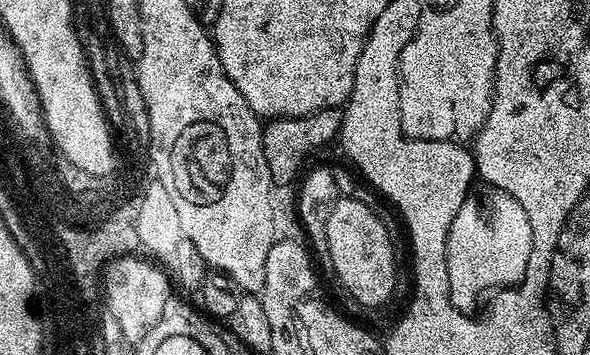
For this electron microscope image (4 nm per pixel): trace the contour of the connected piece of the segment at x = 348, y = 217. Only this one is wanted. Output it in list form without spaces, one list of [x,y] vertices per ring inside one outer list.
[[[344,196],[336,200],[325,226],[329,238],[329,258],[333,258],[330,271],[339,284],[359,304],[379,308],[395,292],[395,248],[391,245],[393,233],[382,224],[379,212],[365,202]]]

